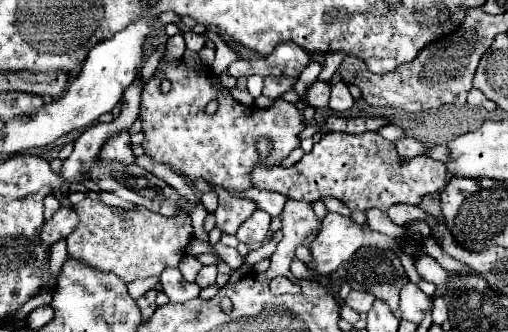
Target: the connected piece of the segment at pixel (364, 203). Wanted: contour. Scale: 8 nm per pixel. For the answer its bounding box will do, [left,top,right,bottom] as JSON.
[252,132,446,210]

